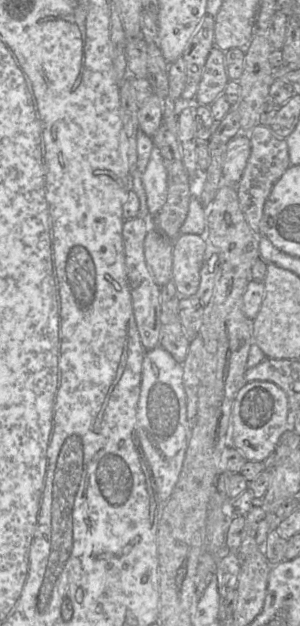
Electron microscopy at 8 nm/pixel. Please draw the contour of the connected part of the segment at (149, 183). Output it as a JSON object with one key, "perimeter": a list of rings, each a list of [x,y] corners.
{"perimeter":[[[154,146],[142,182],[147,197],[150,217],[155,216],[167,198],[167,170],[159,150]]]}

